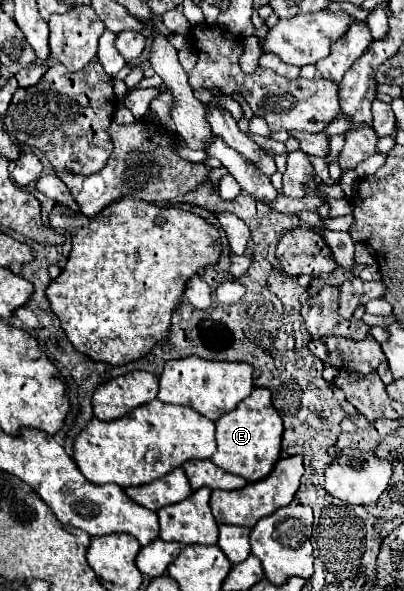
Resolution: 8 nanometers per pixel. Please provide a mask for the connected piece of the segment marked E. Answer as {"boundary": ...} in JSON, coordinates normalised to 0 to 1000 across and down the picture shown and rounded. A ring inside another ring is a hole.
{"boundary":[[[629,657],[624,667],[589,684],[584,694],[535,711],[535,748],[540,765],[520,775],[550,795],[599,805],[614,816],[639,816],[668,802],[683,778],[693,775],[698,745],[698,707],[673,687],[673,667],[663,657]]]}

